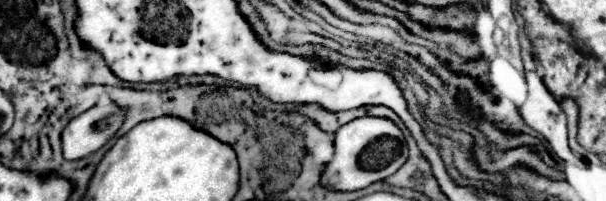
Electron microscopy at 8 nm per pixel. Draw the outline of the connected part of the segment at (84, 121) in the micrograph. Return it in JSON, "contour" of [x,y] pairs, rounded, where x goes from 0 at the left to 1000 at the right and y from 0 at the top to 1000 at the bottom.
{"contour":[[[190,502],[163,512],[127,572],[107,632],[104,701],[104,781],[107,791],[134,791],[147,761],[167,741],[180,692],[193,672],[206,602],[206,542]]]}

